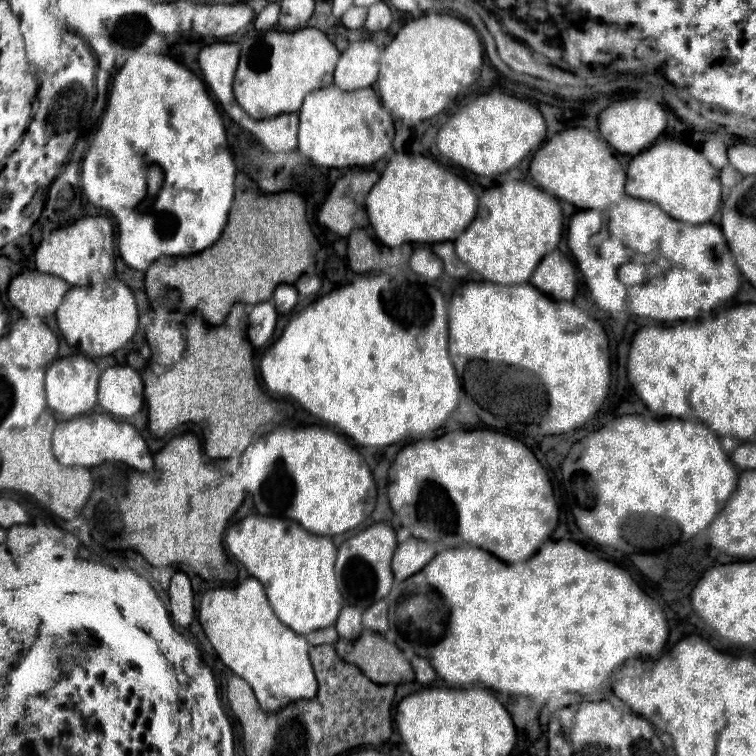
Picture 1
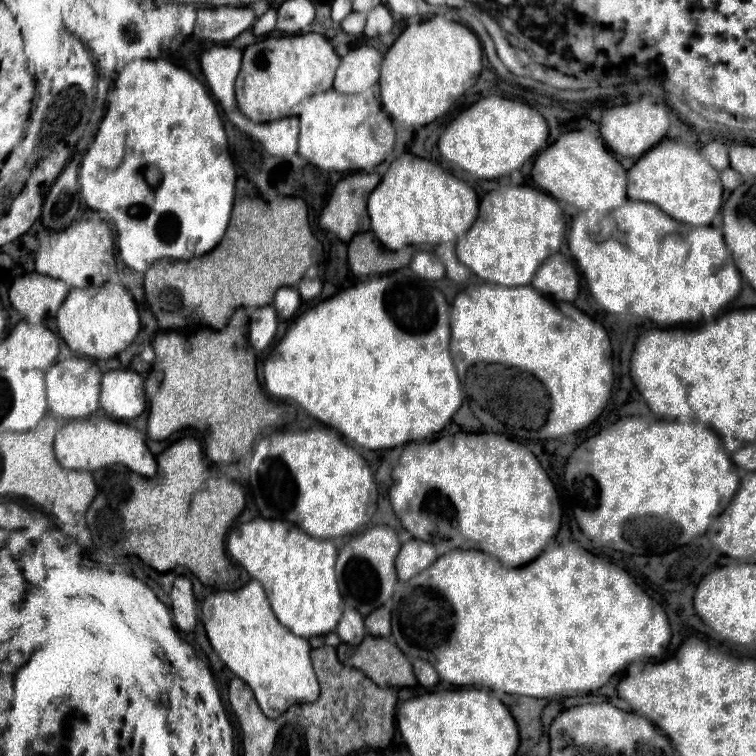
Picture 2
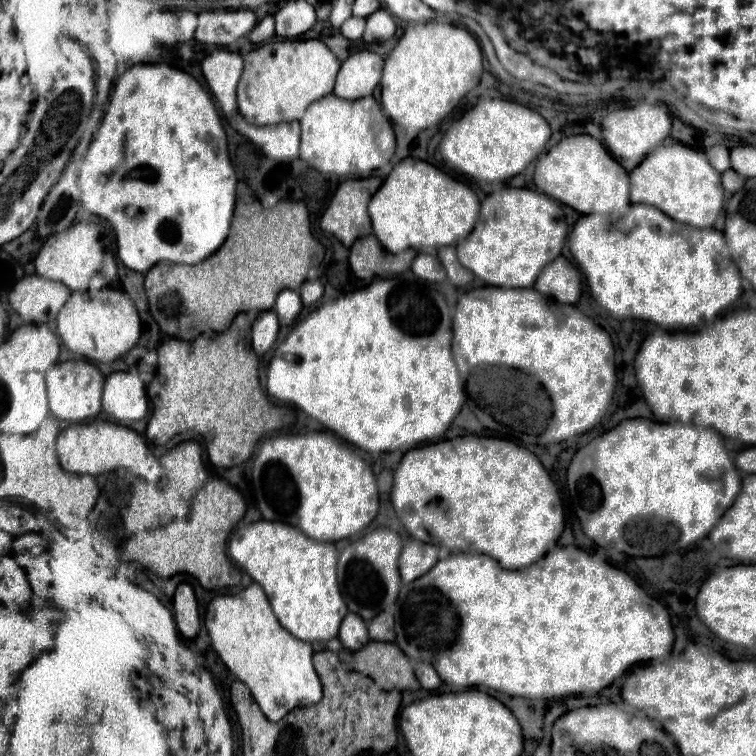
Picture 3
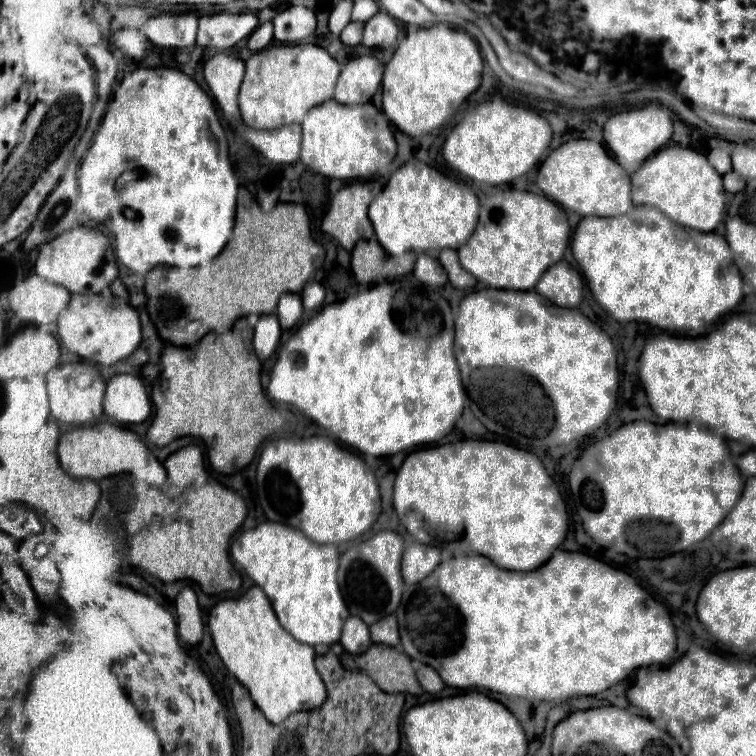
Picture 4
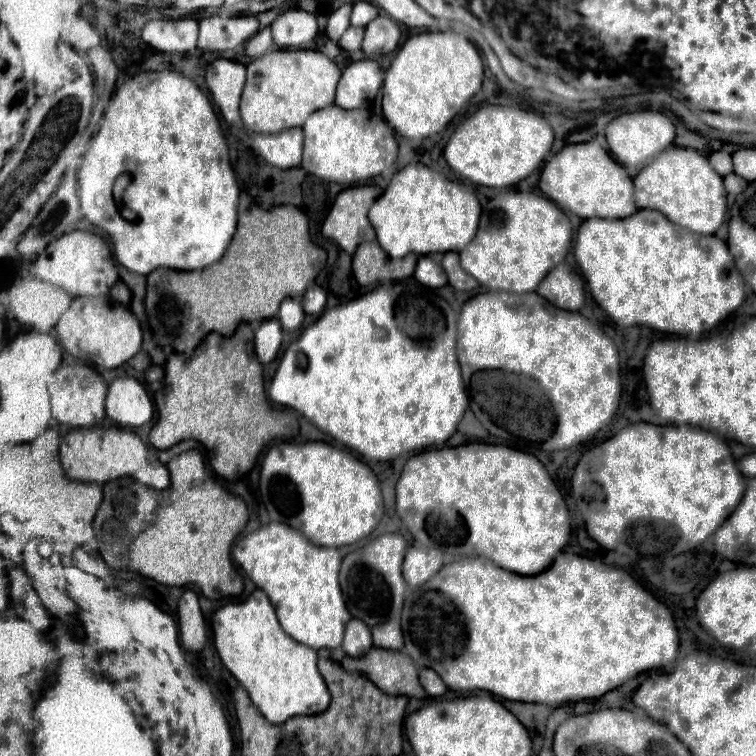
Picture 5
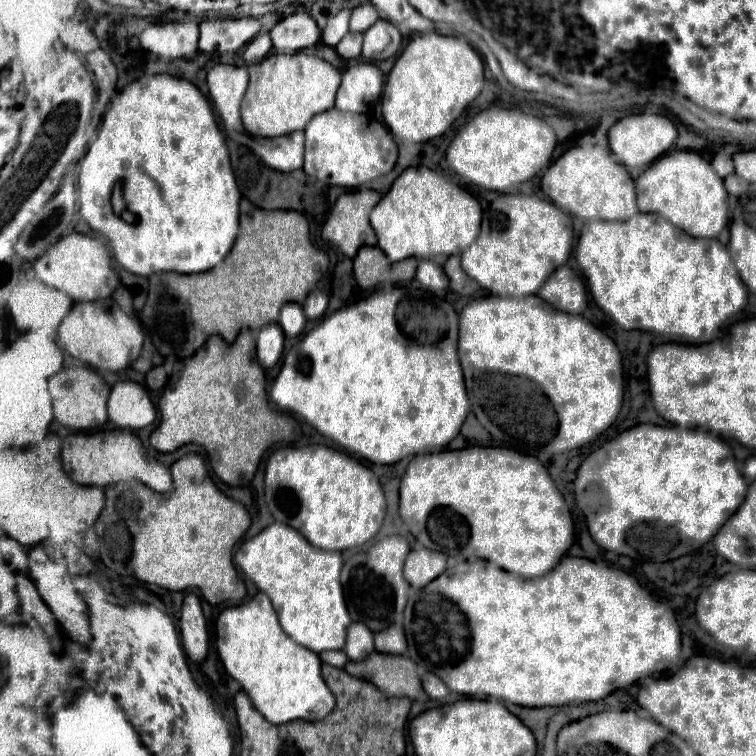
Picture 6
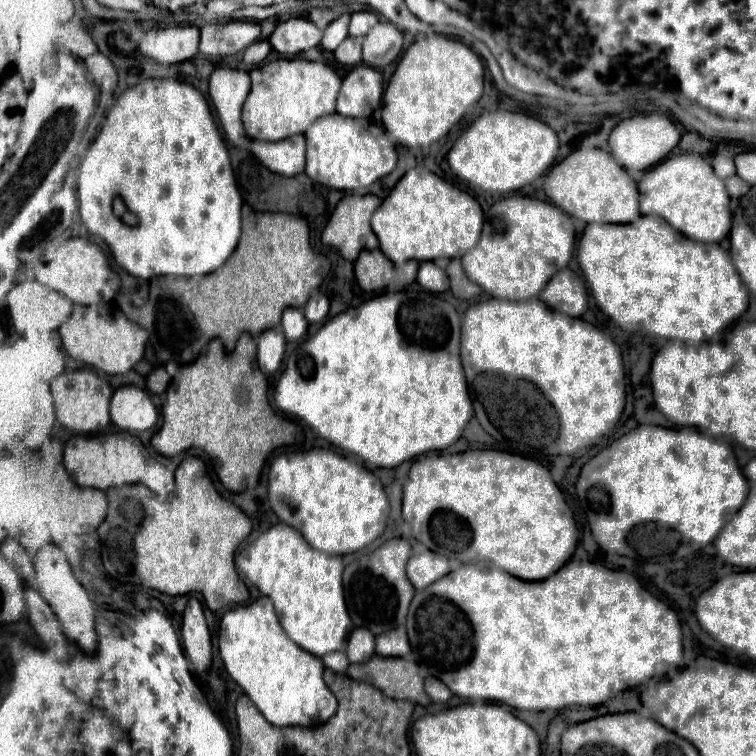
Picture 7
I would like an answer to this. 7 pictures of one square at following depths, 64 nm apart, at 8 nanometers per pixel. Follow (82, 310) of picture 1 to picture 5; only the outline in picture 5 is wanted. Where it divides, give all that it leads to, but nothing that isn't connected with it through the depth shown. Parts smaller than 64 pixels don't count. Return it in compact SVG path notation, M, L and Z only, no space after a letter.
M98 296L98 298L74 298L68 312L64 312L64 316L58 322L58 340L62 344L62 348L72 354L78 356L82 360L86 360L88 364L96 364L102 368L118 368L122 364L126 364L130 358L134 358L142 346L142 328L140 322L134 314L126 314L130 310L126 310L120 302L112 300L110 296Z

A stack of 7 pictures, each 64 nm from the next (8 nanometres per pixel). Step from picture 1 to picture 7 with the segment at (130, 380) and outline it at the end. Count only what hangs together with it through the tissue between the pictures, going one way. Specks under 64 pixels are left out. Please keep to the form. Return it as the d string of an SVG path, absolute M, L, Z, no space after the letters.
M122 386L114 390L110 404L112 424L128 432L144 432L156 426L158 408L152 404L148 392L138 386Z

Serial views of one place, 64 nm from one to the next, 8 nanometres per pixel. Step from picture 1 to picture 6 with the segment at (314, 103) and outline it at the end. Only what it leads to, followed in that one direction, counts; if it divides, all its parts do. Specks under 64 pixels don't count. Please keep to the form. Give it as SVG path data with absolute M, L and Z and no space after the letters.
M332 108L332 112L322 112L308 122L306 148L304 148L304 172L322 180L330 186L360 186L376 180L378 176L390 172L398 160L398 148L392 140L388 128L368 116L340 112Z

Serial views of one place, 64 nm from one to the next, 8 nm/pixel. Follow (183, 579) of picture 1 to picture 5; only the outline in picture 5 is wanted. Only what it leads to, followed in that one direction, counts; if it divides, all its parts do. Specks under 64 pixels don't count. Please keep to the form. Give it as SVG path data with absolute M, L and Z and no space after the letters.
M184 592L178 602L178 632L186 650L198 654L206 644L204 616L194 592Z

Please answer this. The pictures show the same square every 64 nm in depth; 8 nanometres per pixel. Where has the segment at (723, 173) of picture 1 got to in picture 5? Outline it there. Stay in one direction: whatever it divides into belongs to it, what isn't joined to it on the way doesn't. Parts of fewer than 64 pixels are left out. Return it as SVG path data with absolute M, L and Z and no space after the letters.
M728 174L724 176L724 188L730 192L730 194L740 194L744 192L744 188L748 186L748 182L736 174Z

